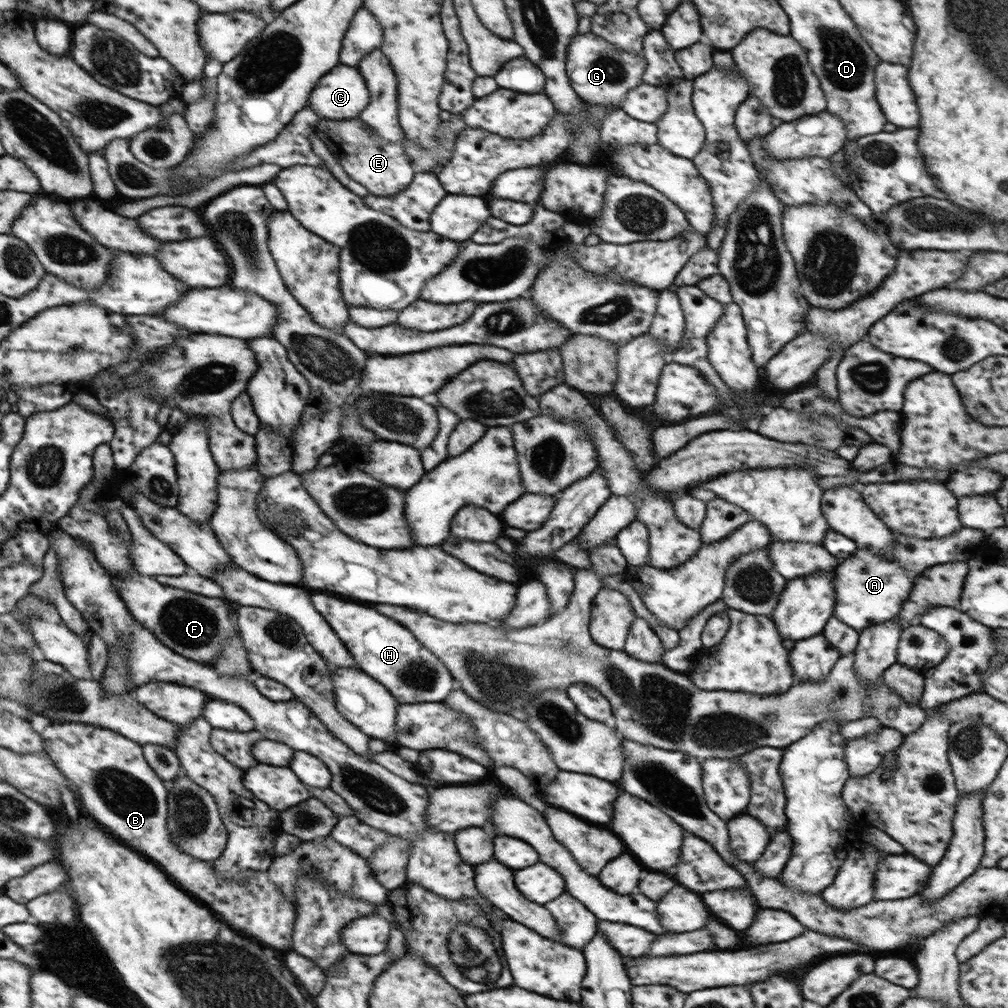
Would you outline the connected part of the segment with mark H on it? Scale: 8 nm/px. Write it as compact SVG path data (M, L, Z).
M314 594L312 604L316 610L327 620L336 636L344 642L349 654L353 656L360 671L368 673L374 680L377 680L382 686L388 688L388 692L399 702L400 705L409 705L421 702L441 702L453 691L453 676L449 668L437 657L431 653L405 626L402 626L392 618L386 618L383 614L360 606L352 602L344 602L338 598L330 598L324 594Z

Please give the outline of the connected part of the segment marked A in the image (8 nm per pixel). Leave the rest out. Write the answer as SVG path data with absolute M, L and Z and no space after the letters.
M964 528L958 534L952 534L948 538L914 538L913 536L894 533L895 539L897 540L896 547L894 547L894 551L890 551L886 555L876 555L872 551L858 549L856 554L841 560L835 568L833 580L835 605L833 606L833 616L858 632L870 625L893 619L898 616L904 602L909 597L915 578L925 568L936 566L938 562L954 562L954 560L970 561L973 555L977 555L976 550L972 554L972 548L978 546L978 544L983 544L982 540L986 538L987 533L984 530L968 530L968 528Z

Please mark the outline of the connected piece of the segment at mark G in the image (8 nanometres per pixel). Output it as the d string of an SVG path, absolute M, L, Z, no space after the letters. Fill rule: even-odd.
M591 31L576 34L567 48L566 74L577 95L590 104L606 108L618 106L626 98L626 93L643 82L646 61L641 53L634 54L620 50L607 40Z

